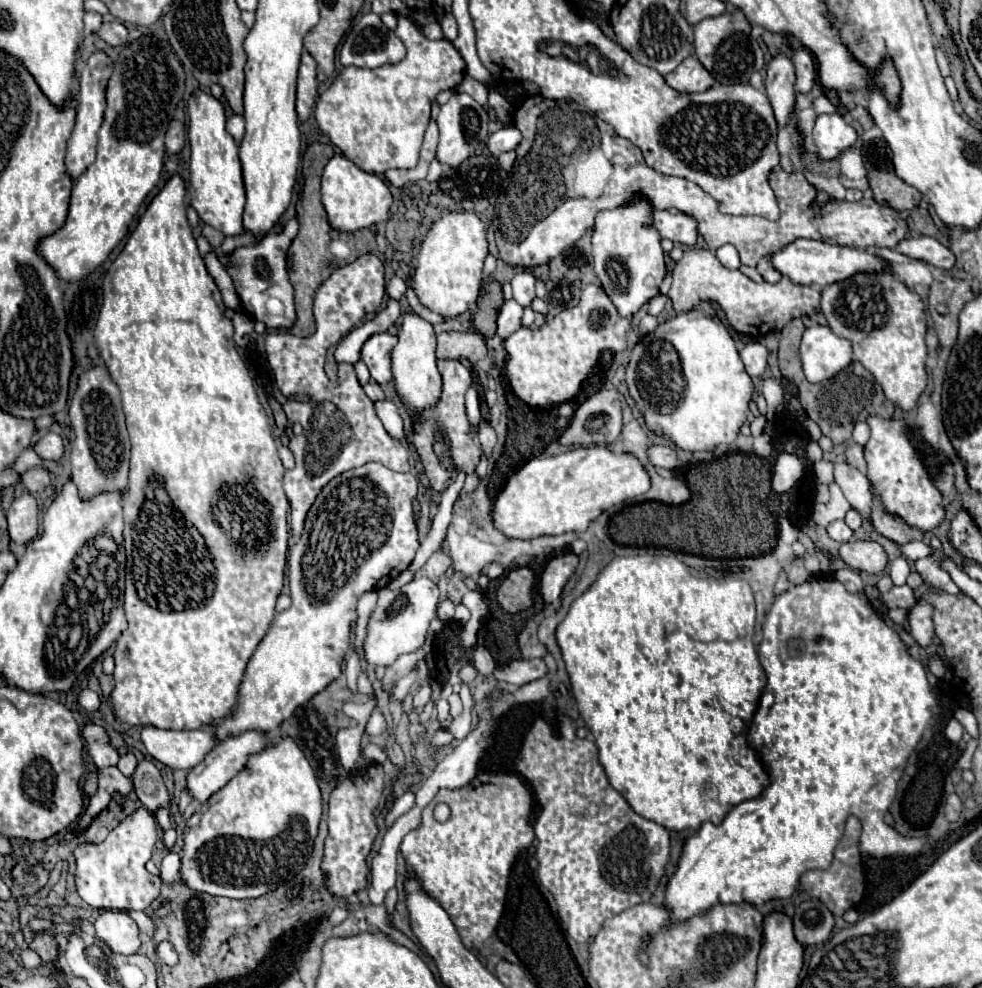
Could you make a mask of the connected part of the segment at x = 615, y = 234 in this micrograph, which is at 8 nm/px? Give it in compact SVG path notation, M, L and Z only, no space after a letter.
M635 197L633 201L601 211L595 217L591 239L595 273L623 317L635 315L649 299L653 299L659 293L659 285L667 273L661 237L653 227L653 211L655 209L647 197Z

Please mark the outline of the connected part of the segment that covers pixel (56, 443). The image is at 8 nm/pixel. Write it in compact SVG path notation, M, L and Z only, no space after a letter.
M49 431L45 437L41 437L41 439L35 443L33 449L37 451L37 455L39 455L41 459L59 461L59 459L63 457L63 453L65 453L65 443L63 443L61 435Z

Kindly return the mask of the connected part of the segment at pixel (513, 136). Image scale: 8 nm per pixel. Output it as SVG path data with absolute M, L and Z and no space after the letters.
M509 123L509 125L501 127L499 131L491 133L491 137L489 137L489 151L497 157L497 155L501 155L505 151L513 151L521 143L521 139L523 139L521 131L513 123Z

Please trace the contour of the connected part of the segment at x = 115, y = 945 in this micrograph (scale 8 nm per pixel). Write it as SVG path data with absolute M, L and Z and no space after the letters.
M105 911L95 921L97 937L101 937L111 951L131 955L141 947L139 927L125 911Z

